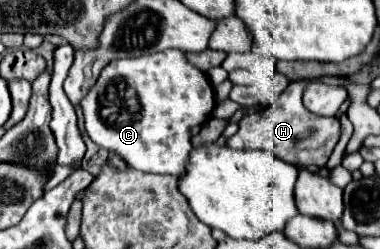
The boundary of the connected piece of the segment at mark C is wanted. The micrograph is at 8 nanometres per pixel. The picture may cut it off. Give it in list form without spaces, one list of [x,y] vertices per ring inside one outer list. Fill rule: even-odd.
[[[164,50],[140,58],[110,62],[80,102],[84,126],[94,144],[120,156],[130,168],[180,176],[192,150],[190,130],[206,122],[216,106],[214,88],[206,72],[186,60],[184,50]],[[126,92],[136,94],[140,108],[122,108]]]

